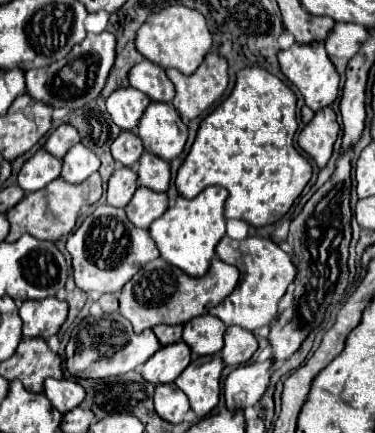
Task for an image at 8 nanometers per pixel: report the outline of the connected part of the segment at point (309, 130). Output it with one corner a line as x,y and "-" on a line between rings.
327,106
325,110
319,110
315,118
303,128
303,132
297,138
297,144
309,158
315,160
319,168
325,168
333,154
337,136
339,124
335,120
335,112

